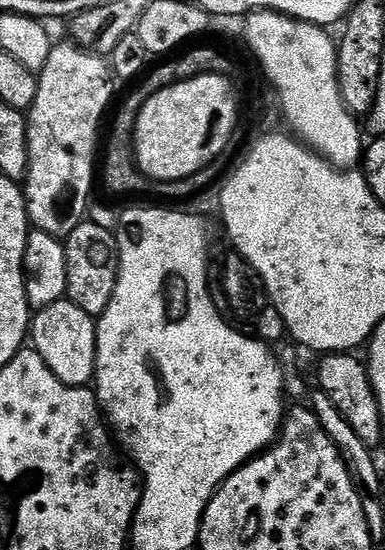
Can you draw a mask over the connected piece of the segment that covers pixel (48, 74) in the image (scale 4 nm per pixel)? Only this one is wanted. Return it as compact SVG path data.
M76 43L54 44L47 63L37 79L35 103L27 110L27 139L29 140L29 168L23 178L25 206L33 229L47 231L52 237L66 238L75 227L86 220L90 208L89 192L93 189L93 164L98 164L97 132L105 117L105 108L113 97L109 62L96 52L82 49Z

